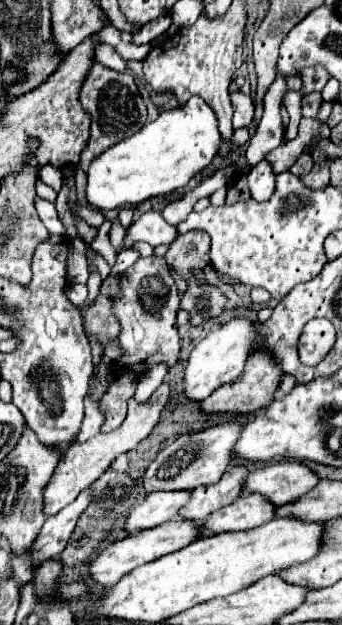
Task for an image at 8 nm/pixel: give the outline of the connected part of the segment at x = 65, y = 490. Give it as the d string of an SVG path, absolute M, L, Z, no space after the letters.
M161 383L157 387L157 391L151 395L151 399L147 403L135 403L129 401L129 411L127 417L123 421L123 425L111 433L99 433L93 439L89 439L87 443L79 445L73 443L71 449L65 453L63 461L59 461L57 471L53 473L53 479L49 481L49 485L45 487L45 513L47 515L55 515L57 511L61 511L65 505L69 505L85 487L89 487L101 473L105 473L111 463L121 455L127 453L131 449L135 449L151 431L153 427L159 423L161 411L169 401L169 385Z

